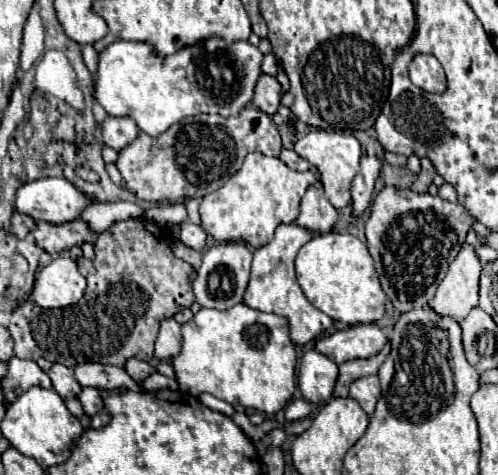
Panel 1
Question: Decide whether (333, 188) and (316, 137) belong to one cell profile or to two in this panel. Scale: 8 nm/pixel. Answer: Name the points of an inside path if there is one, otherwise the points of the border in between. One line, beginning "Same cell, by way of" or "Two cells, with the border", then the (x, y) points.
Same cell, by way of (328, 161)

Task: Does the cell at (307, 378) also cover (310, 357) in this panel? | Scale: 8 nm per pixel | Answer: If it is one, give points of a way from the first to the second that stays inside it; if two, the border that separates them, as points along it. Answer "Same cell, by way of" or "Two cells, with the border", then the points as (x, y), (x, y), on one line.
Same cell, by way of (311, 367)

